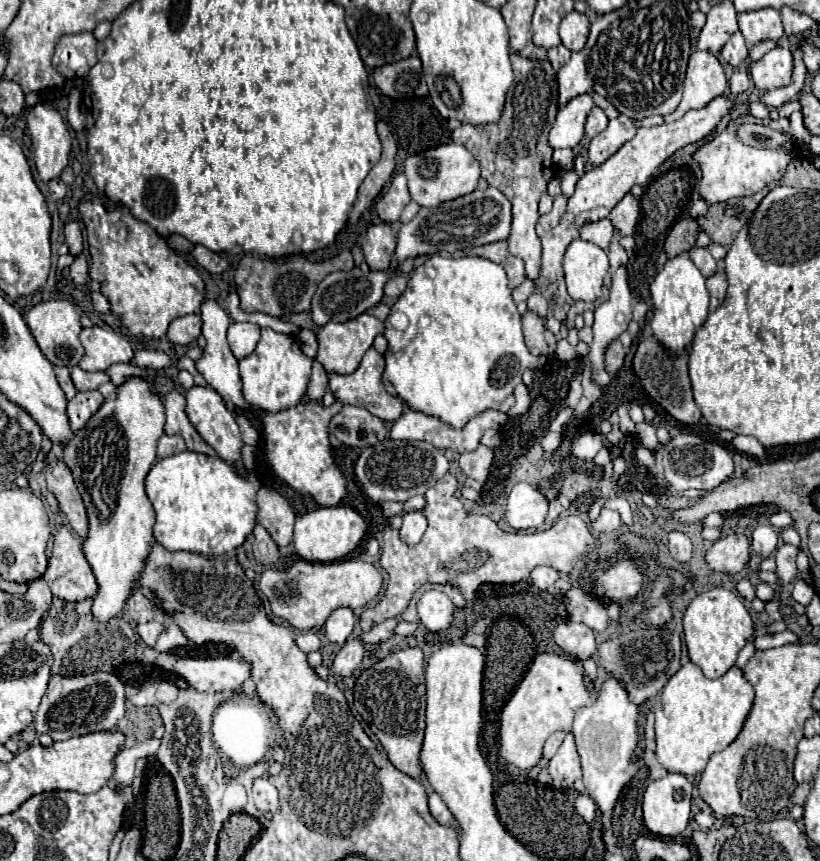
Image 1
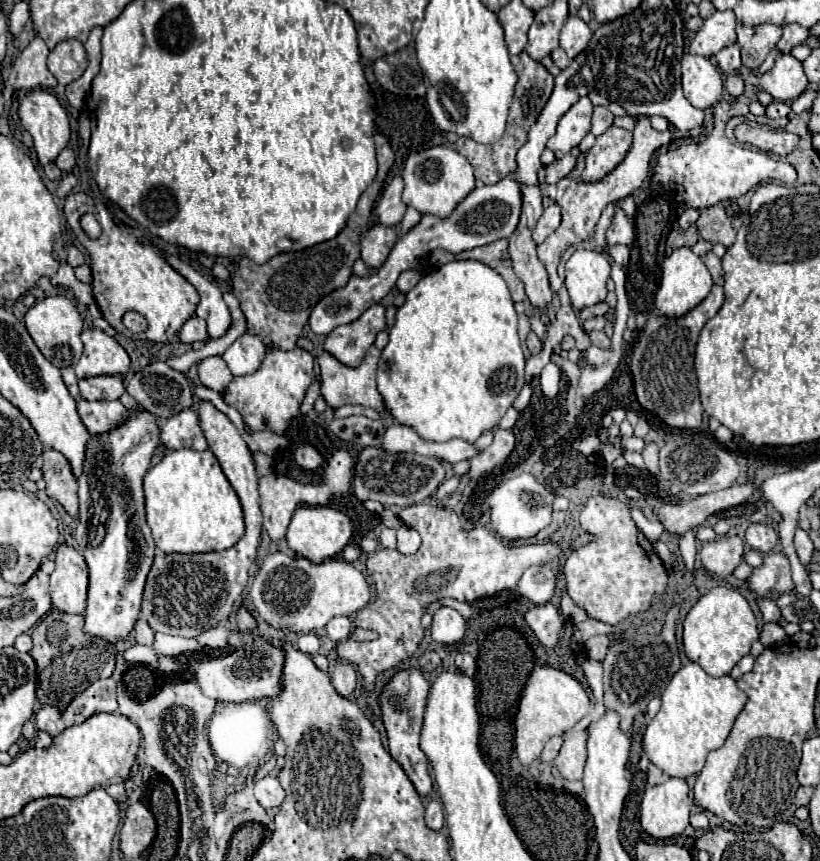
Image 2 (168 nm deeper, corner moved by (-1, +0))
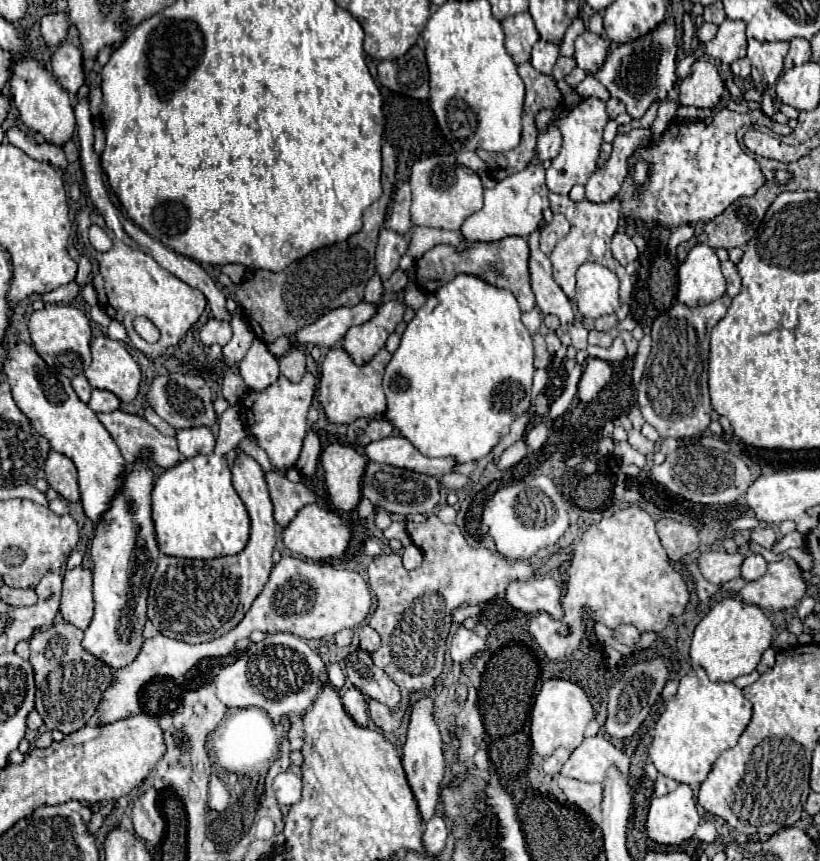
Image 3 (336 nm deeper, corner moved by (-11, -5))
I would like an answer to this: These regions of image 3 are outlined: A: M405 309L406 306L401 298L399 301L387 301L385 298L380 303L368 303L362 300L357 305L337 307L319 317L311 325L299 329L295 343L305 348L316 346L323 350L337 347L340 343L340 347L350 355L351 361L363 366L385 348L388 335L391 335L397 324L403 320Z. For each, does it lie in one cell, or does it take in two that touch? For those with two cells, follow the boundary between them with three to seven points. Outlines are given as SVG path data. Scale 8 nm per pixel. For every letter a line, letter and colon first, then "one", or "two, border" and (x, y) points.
A: two, border (380, 303), (374, 314), (365, 322), (353, 325), (345, 333), (340, 343)

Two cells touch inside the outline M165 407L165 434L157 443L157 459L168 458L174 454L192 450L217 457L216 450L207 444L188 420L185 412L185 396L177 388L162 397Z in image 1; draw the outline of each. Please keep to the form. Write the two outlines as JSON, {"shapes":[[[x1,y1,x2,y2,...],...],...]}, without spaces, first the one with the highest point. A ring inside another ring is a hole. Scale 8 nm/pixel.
{"shapes":[[[175,388,167,392,162,399,166,416,165,434,182,436,187,450,217,457,216,450,203,440,194,425,188,420,188,415,185,412,185,396]],[[178,434,160,436,157,443,157,459,168,458,187,450,184,438]]]}

